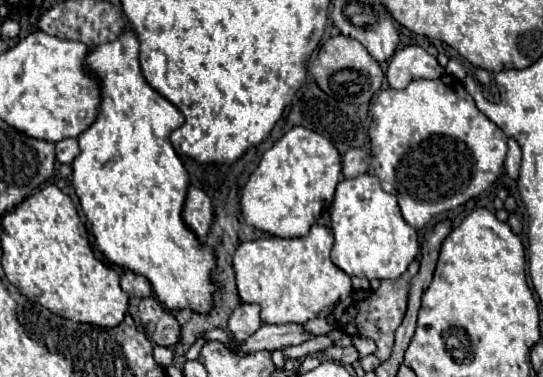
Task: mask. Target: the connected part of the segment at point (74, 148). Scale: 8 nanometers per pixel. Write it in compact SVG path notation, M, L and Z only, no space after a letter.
M64 138L56 144L56 158L62 164L72 164L72 160L80 154L80 146L76 138Z

